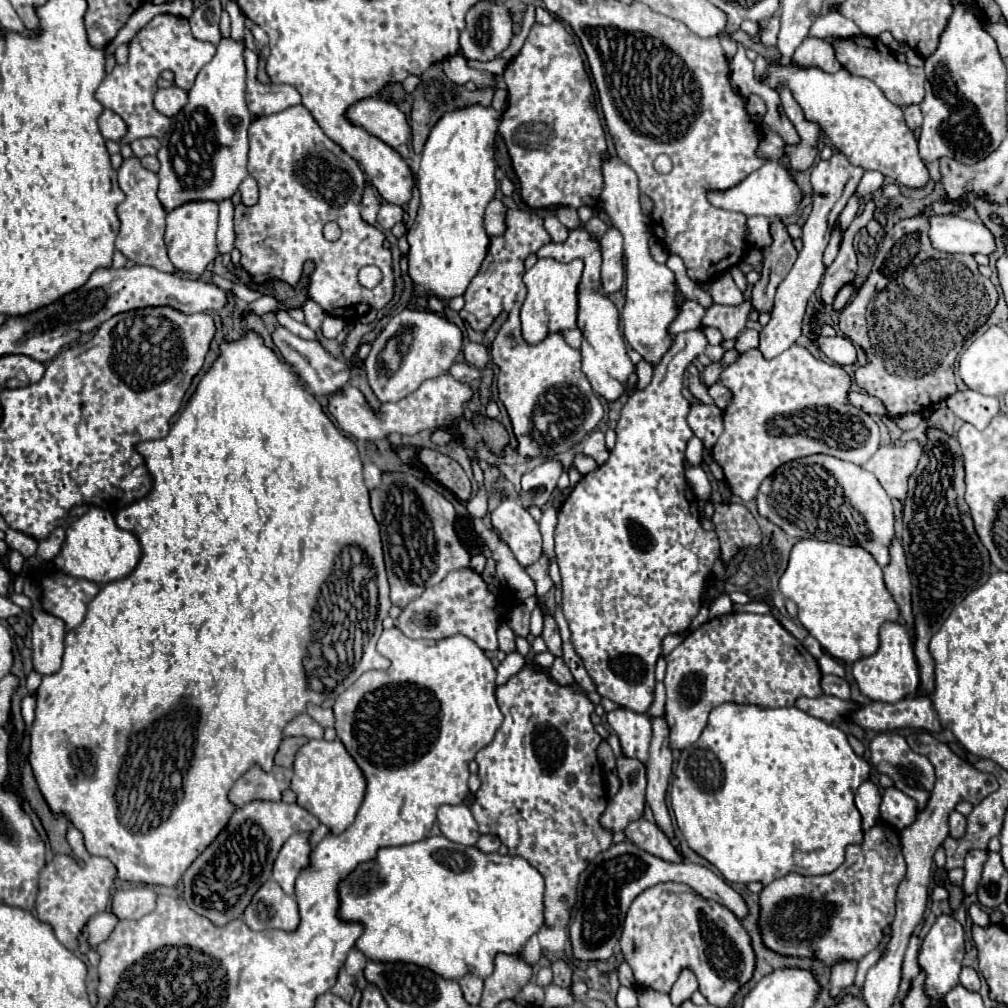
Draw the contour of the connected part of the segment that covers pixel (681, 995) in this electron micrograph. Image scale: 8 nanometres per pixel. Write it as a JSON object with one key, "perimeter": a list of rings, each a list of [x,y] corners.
{"perimeter":[[[683,969],[683,971],[679,973],[679,979],[675,981],[671,993],[669,993],[673,1005],[679,1005],[679,1003],[683,1003],[685,999],[689,999],[697,987],[699,987],[699,985],[697,985],[695,973],[689,971],[689,969]]]}

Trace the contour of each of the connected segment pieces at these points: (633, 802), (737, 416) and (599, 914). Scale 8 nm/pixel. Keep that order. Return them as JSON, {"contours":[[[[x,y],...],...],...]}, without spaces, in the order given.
{"contours":[[[[615,733],[607,737],[615,757],[621,779],[621,791],[609,799],[605,813],[601,815],[601,825],[613,833],[623,831],[631,821],[641,819],[645,807],[645,785],[647,785],[647,769],[637,759],[627,759],[621,753],[619,739]]],[[[791,345],[775,359],[765,359],[759,349],[749,349],[741,353],[733,365],[723,369],[721,383],[733,393],[733,399],[723,415],[725,431],[719,437],[717,445],[711,449],[711,453],[713,459],[721,465],[725,481],[729,483],[733,495],[741,497],[743,501],[755,499],[763,479],[787,461],[825,453],[855,465],[863,465],[879,449],[877,423],[865,411],[853,407],[847,399],[851,377],[843,371],[841,365],[831,365],[821,359],[815,359],[801,345]]],[[[623,841],[623,843],[611,845],[607,851],[599,853],[579,877],[577,911],[575,911],[575,919],[569,927],[573,957],[577,961],[607,961],[615,953],[615,947],[619,945],[623,921],[625,921],[631,901],[641,891],[645,891],[657,883],[665,883],[665,881],[689,885],[695,893],[699,893],[705,899],[713,899],[713,901],[721,903],[723,907],[733,911],[739,919],[743,919],[747,915],[747,905],[745,905],[743,897],[737,891],[733,891],[711,869],[693,865],[693,863],[669,863],[669,861],[663,861],[663,859],[639,849],[631,841]]]]}

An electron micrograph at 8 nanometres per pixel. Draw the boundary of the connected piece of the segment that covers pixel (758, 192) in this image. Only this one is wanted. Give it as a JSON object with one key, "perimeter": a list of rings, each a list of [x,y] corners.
{"perimeter":[[[767,161],[761,169],[753,171],[743,183],[735,185],[733,189],[709,193],[709,201],[715,207],[727,209],[727,211],[739,211],[739,213],[745,213],[747,217],[763,215],[769,219],[785,219],[785,217],[791,217],[799,209],[803,201],[803,193],[799,185],[795,183],[789,167],[783,161]]]}

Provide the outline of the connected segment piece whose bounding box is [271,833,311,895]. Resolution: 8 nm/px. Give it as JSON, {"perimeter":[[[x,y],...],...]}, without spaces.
{"perimeter":[[[297,833],[285,841],[281,847],[275,863],[273,863],[273,881],[281,885],[287,895],[295,893],[295,879],[303,867],[309,865],[309,835],[311,833]]]}

